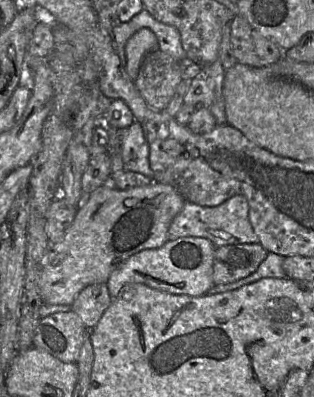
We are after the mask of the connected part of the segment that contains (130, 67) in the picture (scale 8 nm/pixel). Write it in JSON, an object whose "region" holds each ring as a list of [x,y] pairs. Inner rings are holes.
{"region":[[[141,28],[127,41],[125,70],[132,81],[138,76],[145,56],[157,49],[157,37],[149,28]]]}

